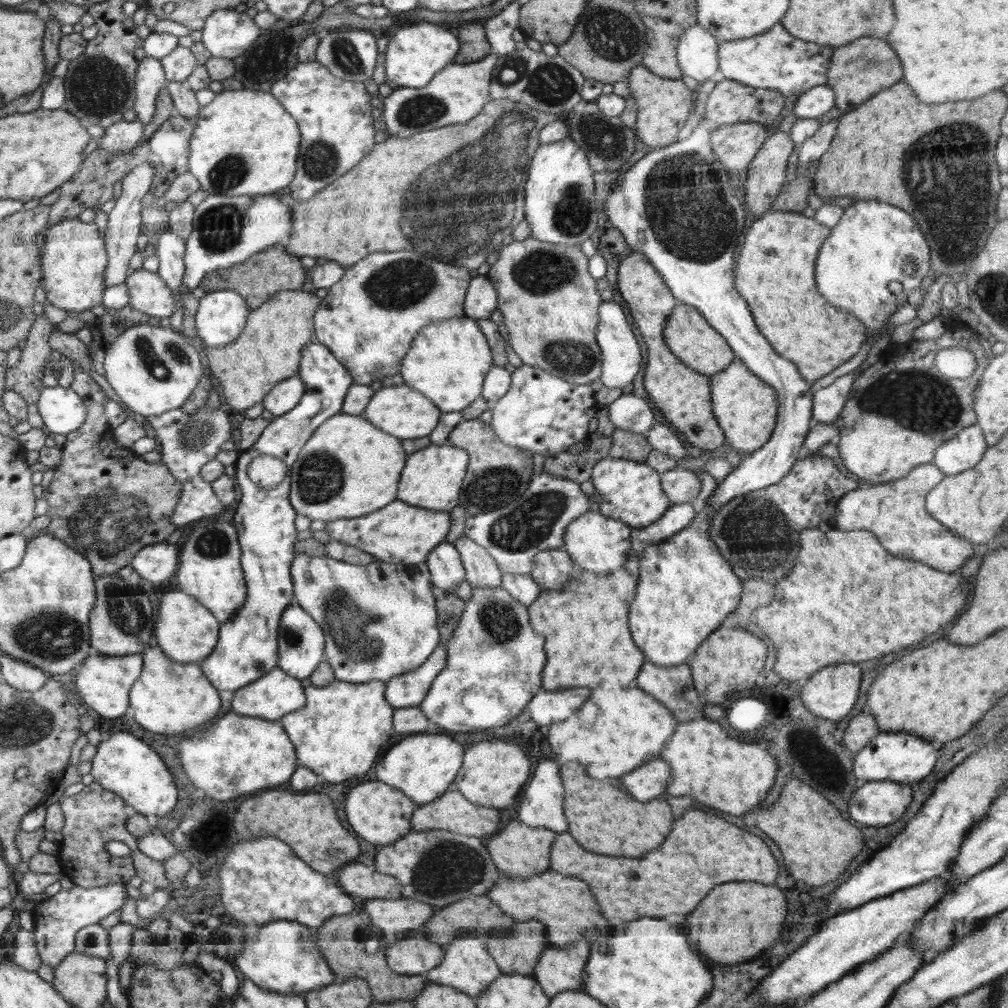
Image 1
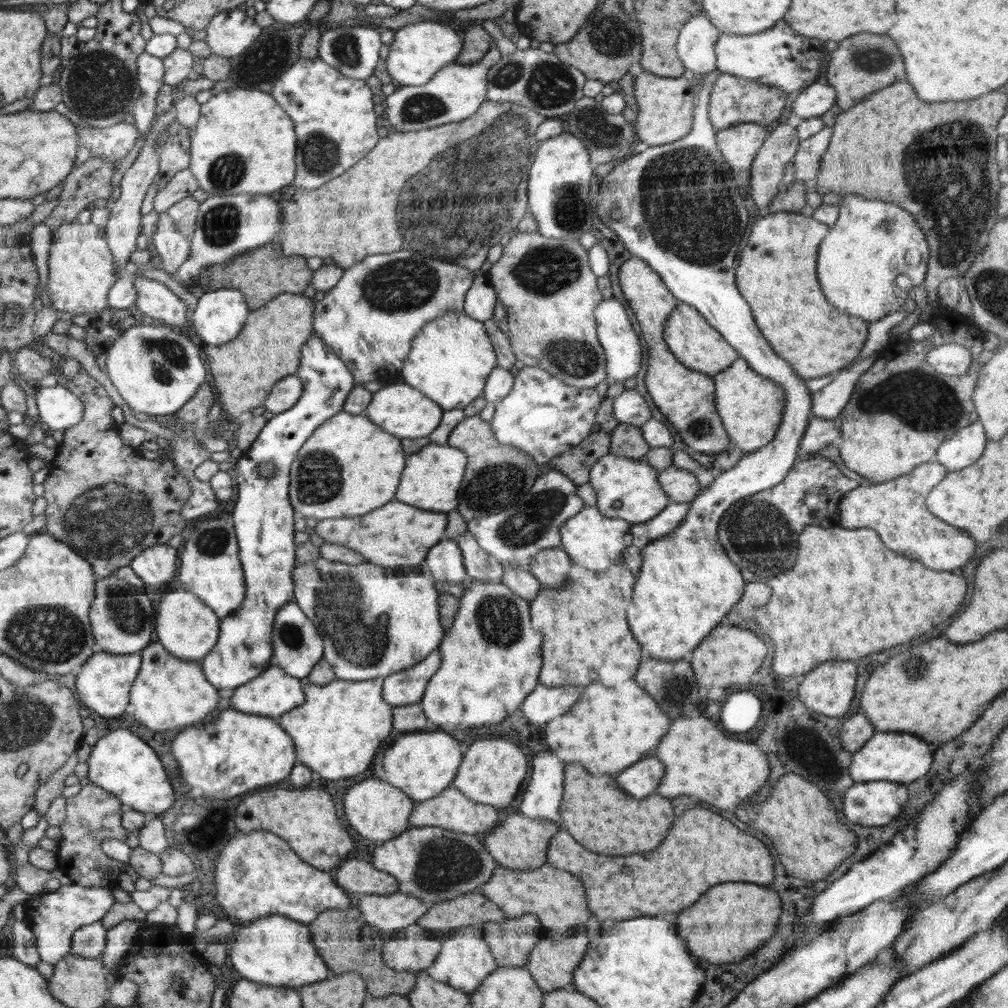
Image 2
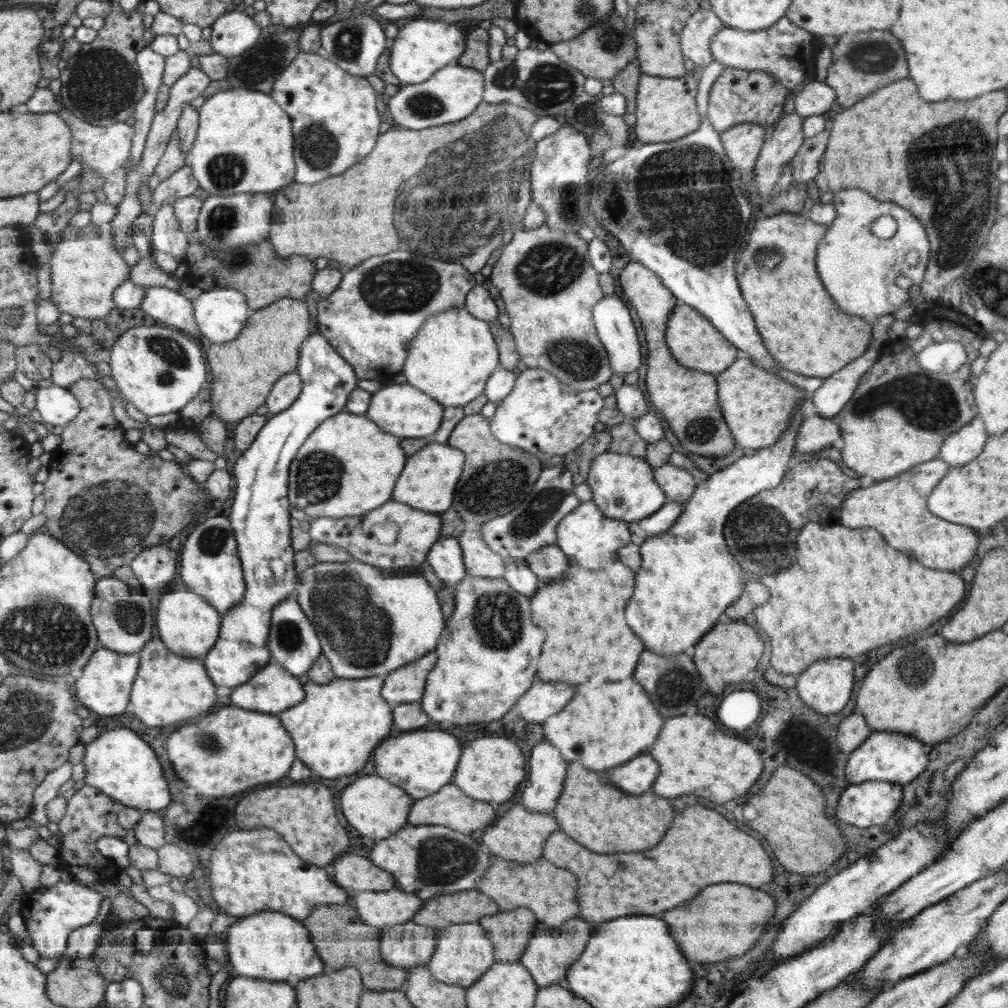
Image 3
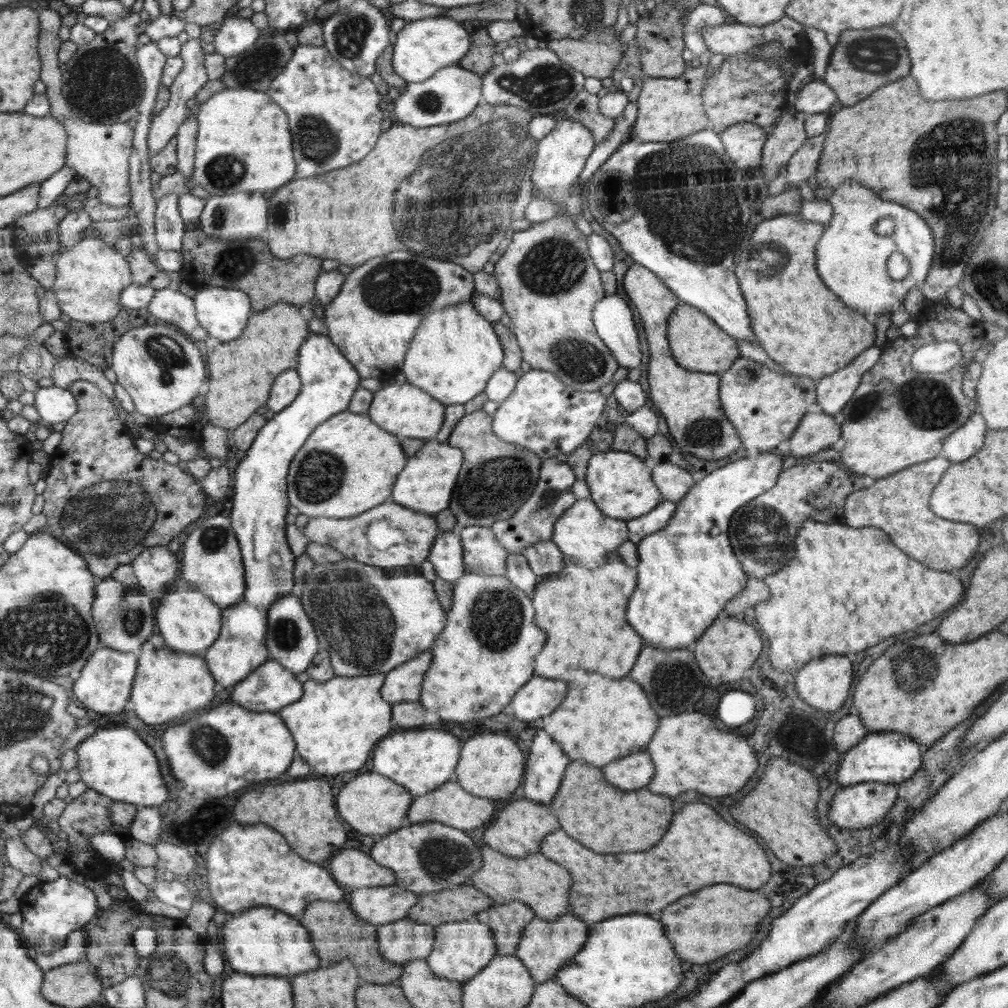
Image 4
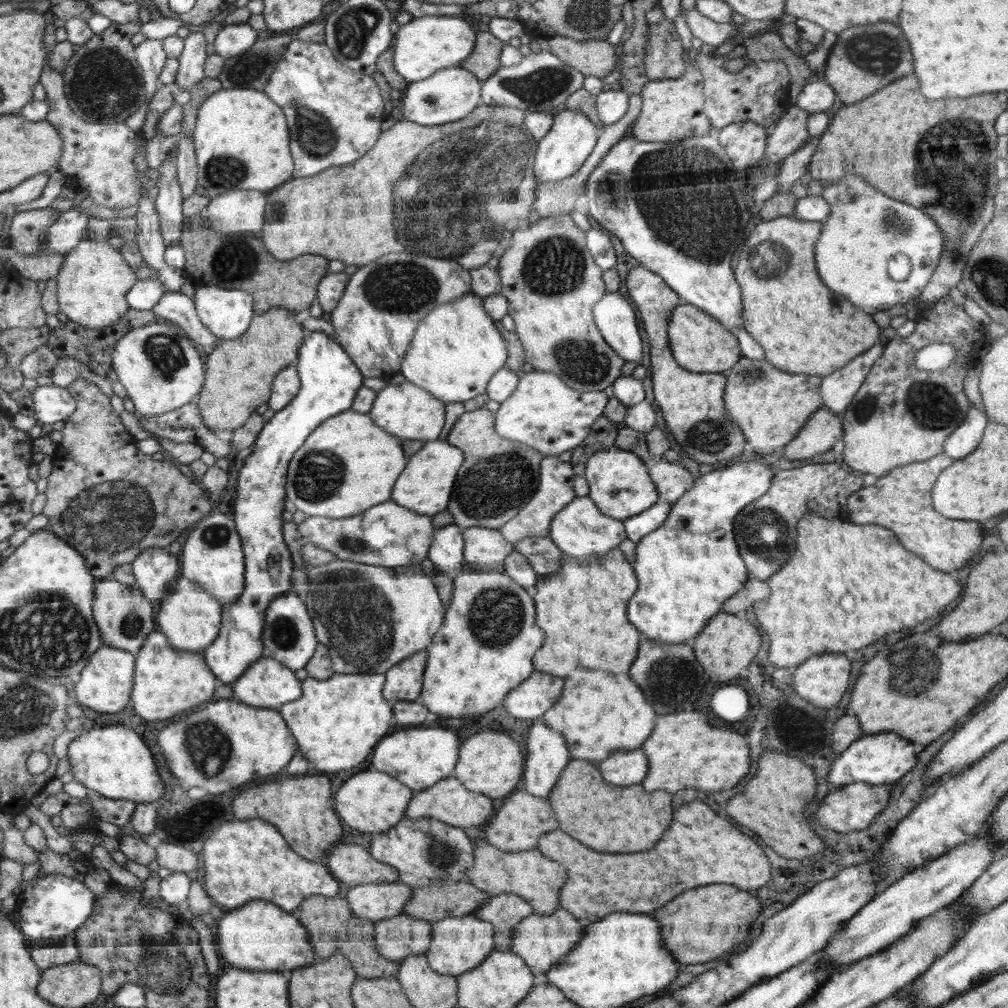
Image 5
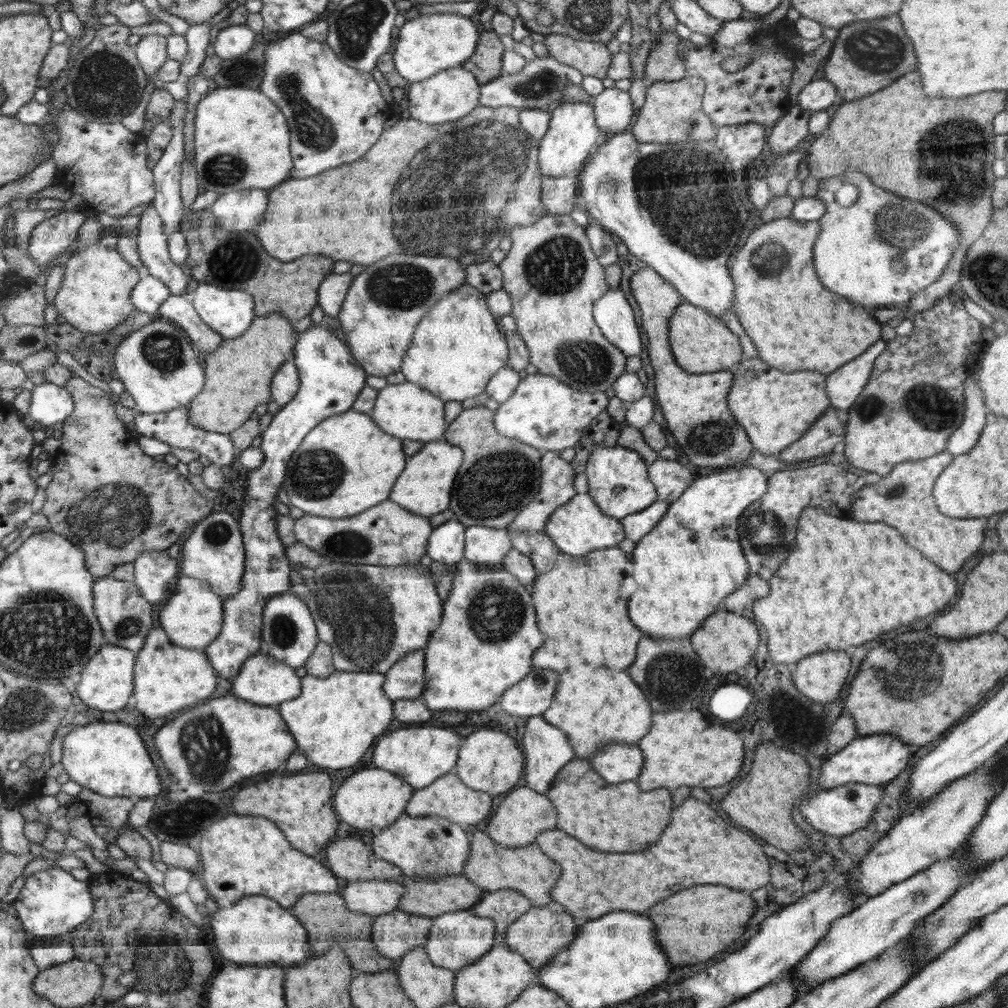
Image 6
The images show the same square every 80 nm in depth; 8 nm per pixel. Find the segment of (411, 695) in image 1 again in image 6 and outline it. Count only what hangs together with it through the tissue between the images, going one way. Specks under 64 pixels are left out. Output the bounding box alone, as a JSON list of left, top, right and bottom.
[383,649,425,700]

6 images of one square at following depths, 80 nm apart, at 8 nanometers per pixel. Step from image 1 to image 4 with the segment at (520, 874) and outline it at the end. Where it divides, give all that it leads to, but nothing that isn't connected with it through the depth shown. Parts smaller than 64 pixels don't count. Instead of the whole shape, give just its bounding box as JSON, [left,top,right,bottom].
[484,797,560,858]

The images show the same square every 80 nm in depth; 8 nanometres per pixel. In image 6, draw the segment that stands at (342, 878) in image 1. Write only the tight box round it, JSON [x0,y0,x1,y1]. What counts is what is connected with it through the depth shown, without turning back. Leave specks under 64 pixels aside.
[323,838,402,882]

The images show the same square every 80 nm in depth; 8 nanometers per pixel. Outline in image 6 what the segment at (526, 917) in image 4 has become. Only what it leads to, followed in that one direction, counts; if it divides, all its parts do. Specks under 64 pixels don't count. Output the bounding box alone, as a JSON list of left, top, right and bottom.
[472,889,531,944]

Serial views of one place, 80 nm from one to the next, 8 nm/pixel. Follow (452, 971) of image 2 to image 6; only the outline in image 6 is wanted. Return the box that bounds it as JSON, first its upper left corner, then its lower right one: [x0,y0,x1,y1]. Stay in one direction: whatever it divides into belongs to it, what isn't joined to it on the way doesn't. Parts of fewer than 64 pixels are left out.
[426,909,495,971]

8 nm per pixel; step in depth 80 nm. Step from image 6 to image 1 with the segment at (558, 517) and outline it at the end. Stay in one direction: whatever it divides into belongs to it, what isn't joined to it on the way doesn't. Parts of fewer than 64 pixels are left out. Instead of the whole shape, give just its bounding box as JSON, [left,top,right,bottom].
[562,511,632,575]

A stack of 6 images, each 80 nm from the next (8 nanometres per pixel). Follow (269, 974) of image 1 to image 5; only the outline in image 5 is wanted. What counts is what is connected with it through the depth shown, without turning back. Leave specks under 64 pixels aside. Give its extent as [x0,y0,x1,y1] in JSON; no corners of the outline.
[214,900,315,973]

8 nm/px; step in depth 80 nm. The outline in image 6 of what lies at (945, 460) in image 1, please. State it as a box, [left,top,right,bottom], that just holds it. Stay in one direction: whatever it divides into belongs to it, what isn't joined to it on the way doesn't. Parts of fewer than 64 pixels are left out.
[945,375,988,457]

